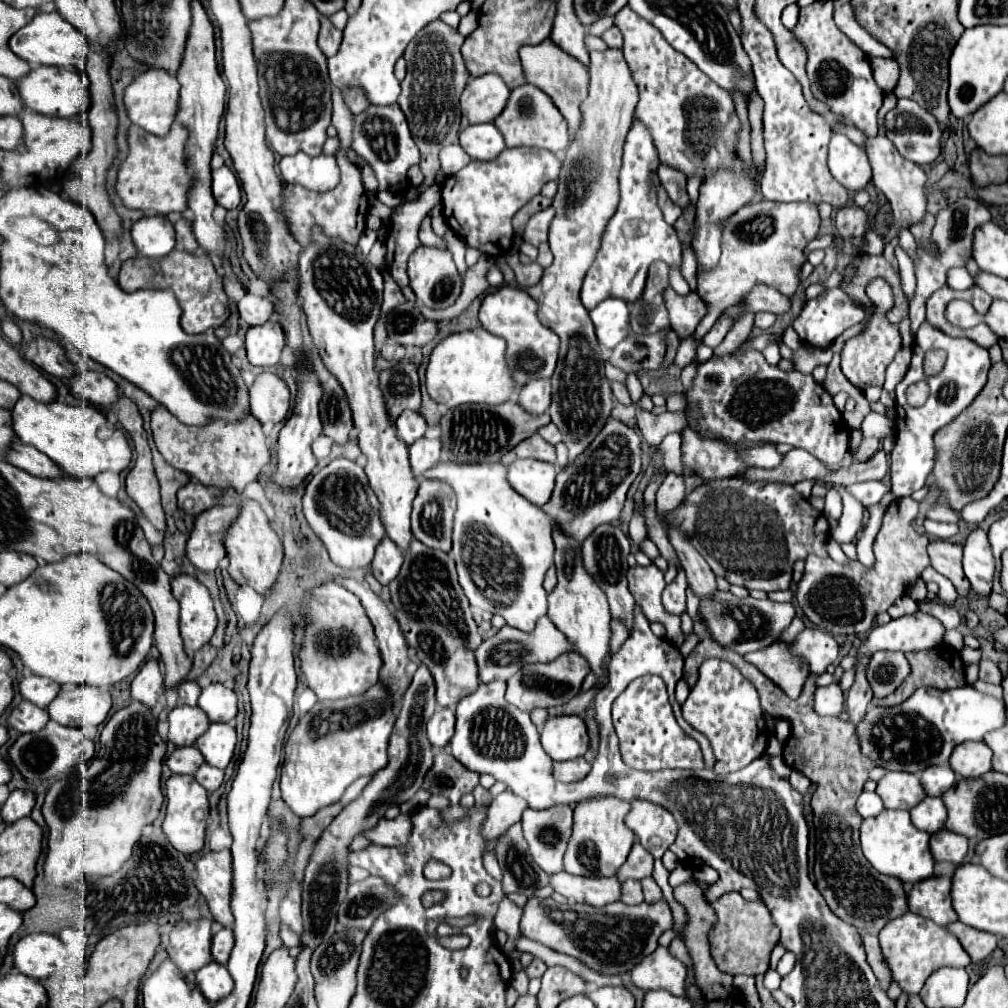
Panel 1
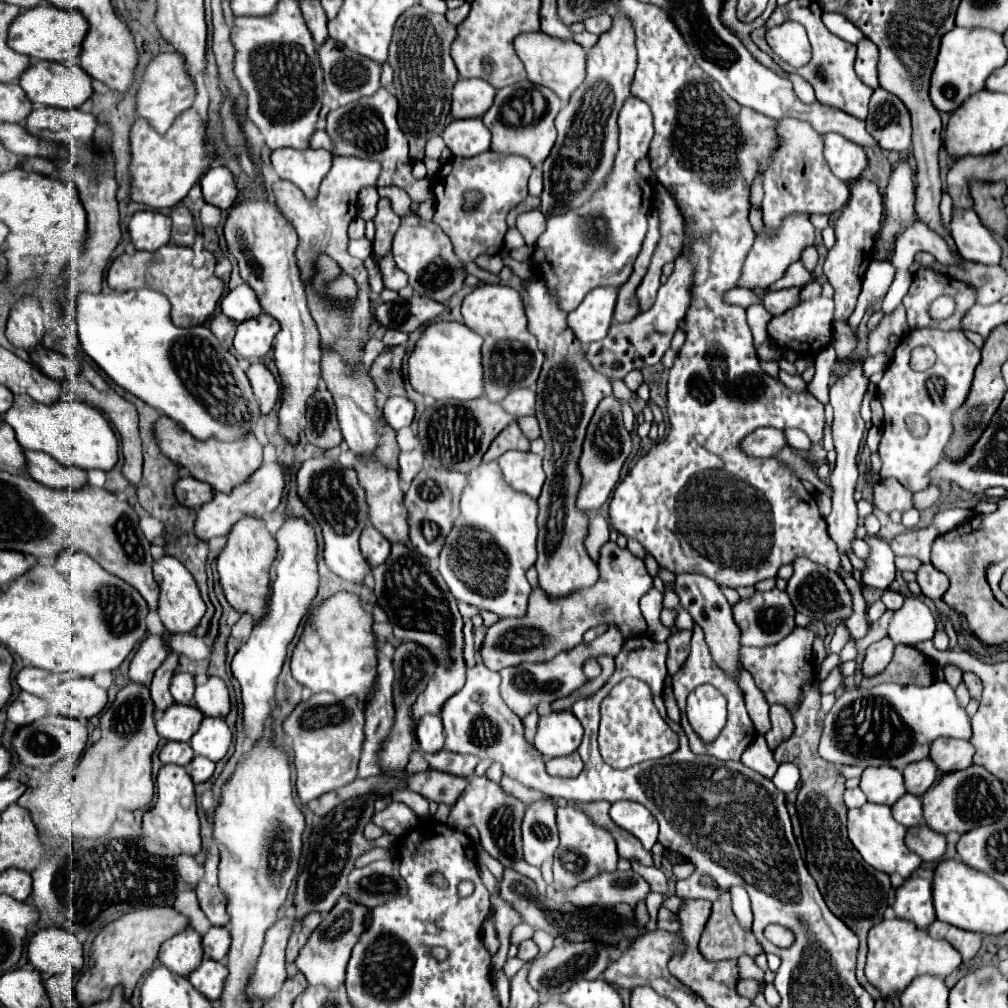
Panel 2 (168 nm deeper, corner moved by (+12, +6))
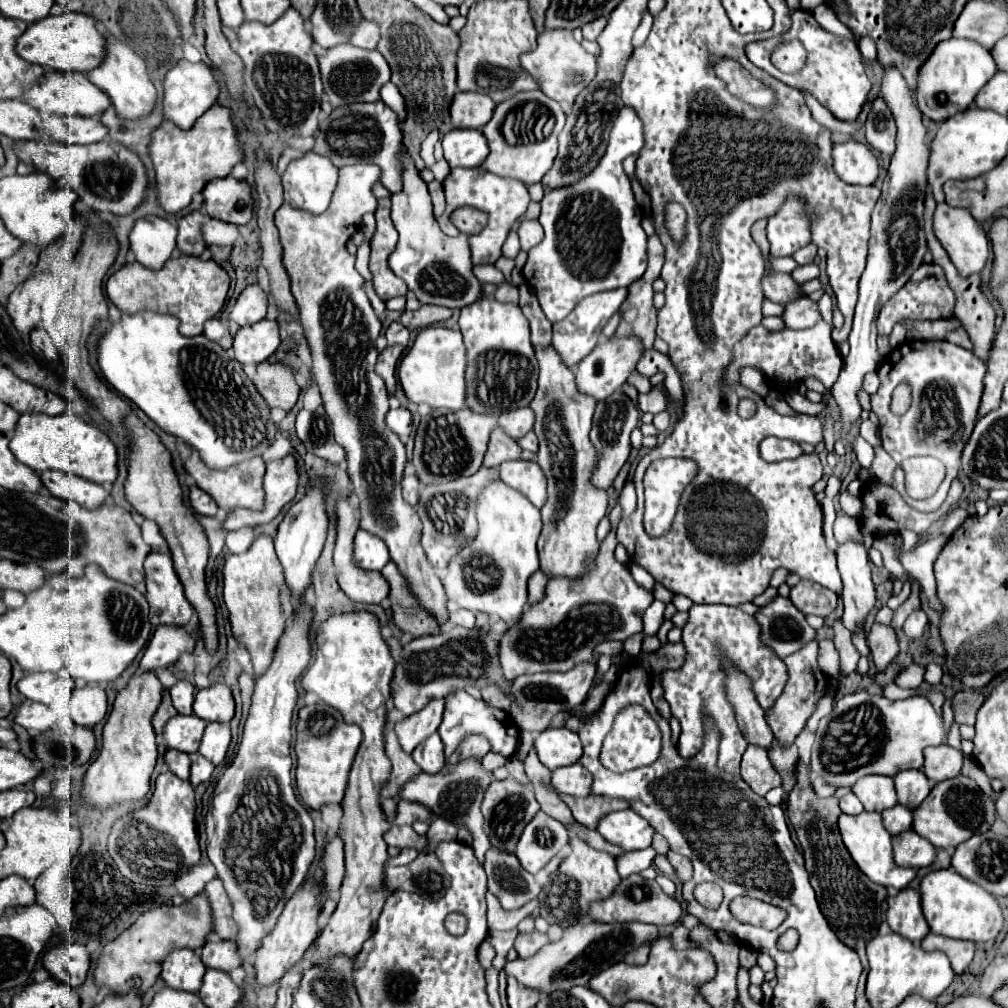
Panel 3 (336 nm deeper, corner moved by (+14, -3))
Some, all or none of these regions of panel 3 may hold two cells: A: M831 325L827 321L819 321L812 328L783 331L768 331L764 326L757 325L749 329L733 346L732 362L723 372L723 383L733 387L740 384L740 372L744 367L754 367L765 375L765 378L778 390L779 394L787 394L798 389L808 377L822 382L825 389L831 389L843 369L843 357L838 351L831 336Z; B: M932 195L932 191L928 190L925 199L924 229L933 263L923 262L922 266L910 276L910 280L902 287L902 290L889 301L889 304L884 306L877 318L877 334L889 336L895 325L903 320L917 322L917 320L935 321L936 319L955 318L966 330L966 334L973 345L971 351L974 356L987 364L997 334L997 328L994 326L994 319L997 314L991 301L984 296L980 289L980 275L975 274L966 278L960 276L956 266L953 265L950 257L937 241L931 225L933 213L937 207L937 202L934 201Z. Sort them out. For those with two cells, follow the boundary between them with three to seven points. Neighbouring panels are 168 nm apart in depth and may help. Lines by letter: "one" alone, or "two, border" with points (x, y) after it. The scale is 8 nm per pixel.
A: one
B: two, border (933, 263), (935, 262), (943, 271), (946, 282), (955, 297), (953, 317)

